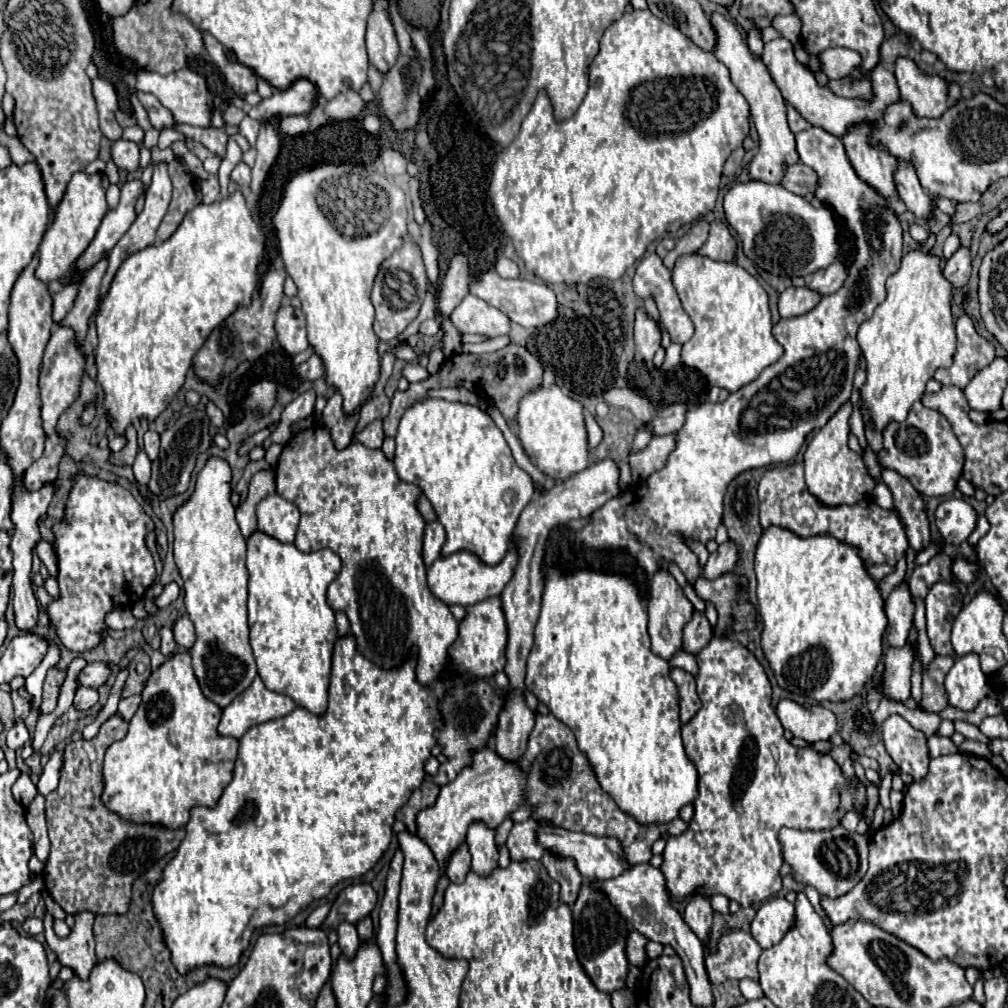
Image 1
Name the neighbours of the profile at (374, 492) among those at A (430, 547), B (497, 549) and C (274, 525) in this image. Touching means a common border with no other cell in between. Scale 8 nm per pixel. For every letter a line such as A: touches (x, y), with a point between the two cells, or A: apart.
A: touches (422, 546)
B: touches (404, 480)
C: touches (297, 508)

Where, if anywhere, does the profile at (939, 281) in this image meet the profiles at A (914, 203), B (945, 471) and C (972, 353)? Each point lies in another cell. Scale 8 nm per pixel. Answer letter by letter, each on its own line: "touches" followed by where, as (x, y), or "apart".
A: apart
B: touches (905, 417)
C: touches (955, 351)

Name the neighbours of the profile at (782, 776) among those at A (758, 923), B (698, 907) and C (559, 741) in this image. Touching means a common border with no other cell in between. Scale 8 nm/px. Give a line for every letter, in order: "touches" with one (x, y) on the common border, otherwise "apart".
A: touches (766, 900)
B: touches (699, 892)
C: touches (681, 833)

